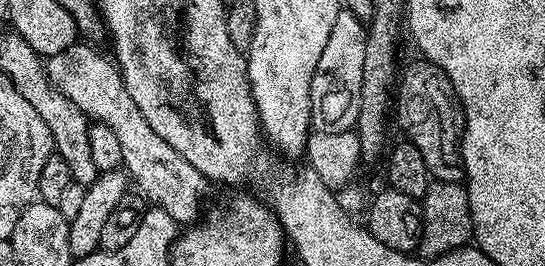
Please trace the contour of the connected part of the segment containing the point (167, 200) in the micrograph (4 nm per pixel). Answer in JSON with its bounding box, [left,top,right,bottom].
[46,41,210,225]

